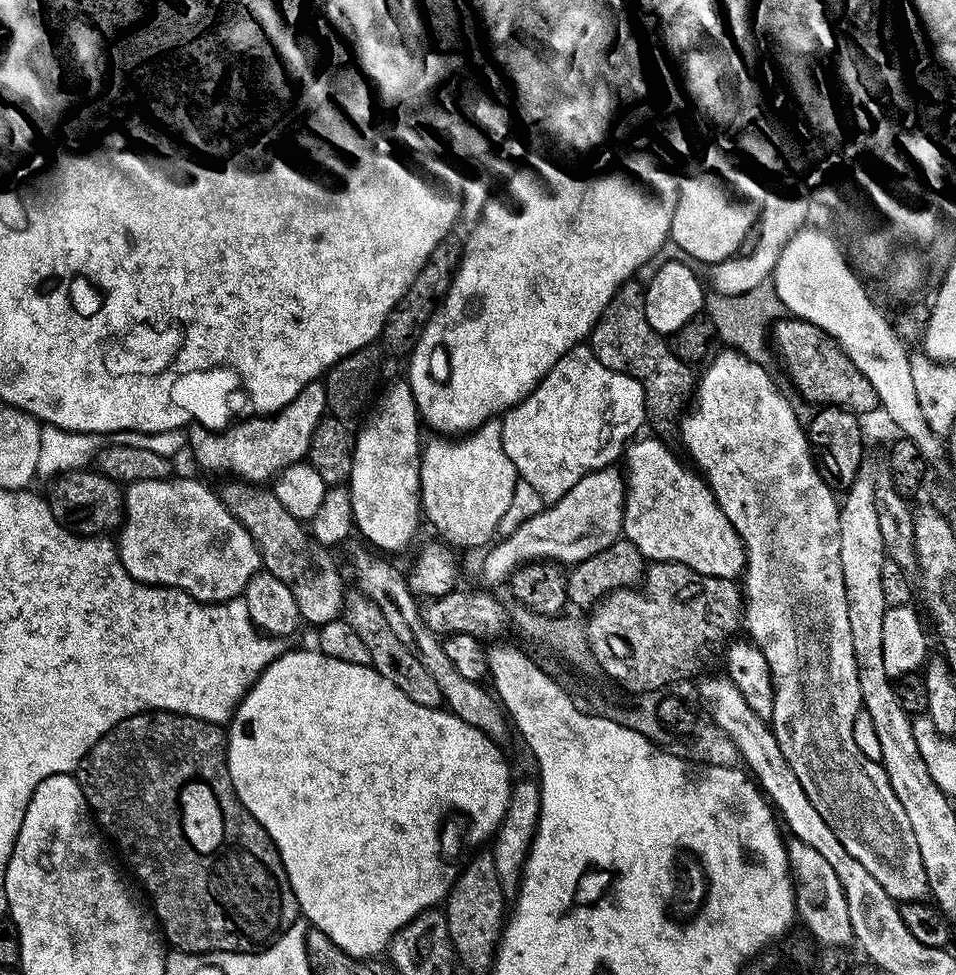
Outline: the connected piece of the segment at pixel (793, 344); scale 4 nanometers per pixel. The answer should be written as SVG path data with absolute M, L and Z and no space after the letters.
M785 318L771 325L771 334L775 359L778 364L780 360L785 374L792 379L792 384L800 391L802 399L809 400L815 406L845 408L847 412L857 414L877 411L878 401L874 386L870 386L862 370L858 370L858 366L850 362L838 342L831 340L818 326L805 320Z

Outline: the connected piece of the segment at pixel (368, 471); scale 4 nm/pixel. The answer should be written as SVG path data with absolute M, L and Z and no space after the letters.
M407 379L392 380L385 388L383 385L370 415L364 422L364 429L355 433L354 466L350 481L354 528L373 544L373 549L384 554L400 552L415 538L416 531L420 528L420 520L422 524L422 421Z

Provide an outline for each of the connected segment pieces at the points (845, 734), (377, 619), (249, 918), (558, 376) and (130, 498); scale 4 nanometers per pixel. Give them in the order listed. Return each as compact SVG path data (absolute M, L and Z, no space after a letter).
M724 350L713 358L711 364L707 365L703 372L704 377L701 380L699 377L694 388L694 403L683 413L682 419L679 421L679 424L681 423L680 440L684 443L685 450L688 451L687 459L695 465L699 475L704 477L708 487L712 489L712 495L716 497L716 505L722 510L722 514L726 514L726 518L730 518L730 526L734 526L734 530L744 543L746 567L742 573L744 598L742 624L746 632L748 628L749 634L752 635L748 635L751 643L759 648L772 671L776 691L774 731L778 746L782 746L782 754L786 754L786 762L790 762L790 770L794 770L798 782L802 782L802 790L806 790L806 798L810 798L810 802L814 802L814 810L818 810L818 814L822 814L822 818L830 826L830 830L834 830L838 842L842 842L842 846L846 846L849 854L858 858L858 862L862 862L862 866L866 866L866 870L870 870L870 874L874 874L874 878L878 878L878 886L882 886L882 890L886 890L886 894L890 894L890 898L894 901L923 901L929 895L930 887L926 866L918 848L918 838L914 836L914 826L910 826L910 818L906 818L906 810L902 810L902 802L898 802L898 798L890 786L884 765L880 760L866 758L866 754L862 754L862 750L858 750L858 742L854 742L854 724L858 714L862 711L862 705L858 686L858 662L854 654L854 634L850 634L850 610L846 610L846 582L842 582L840 504L837 493L829 488L828 483L821 478L812 445L808 443L805 425L802 420L800 424L791 402L780 393L780 388L772 381L771 371L767 367L756 365L741 352Z
M352 590L347 593L344 601L343 619L353 628L354 633L362 638L363 645L370 652L372 659L371 667L375 668L382 678L390 678L410 702L418 702L418 706L439 709L442 704L438 685L430 678L429 671L418 662L418 658L411 648L407 648L402 642L394 638L393 631L390 630L389 623L386 622L381 610L377 605L366 597L359 590Z
M140 712L136 716L126 718L116 728L111 728L98 743L86 754L74 775L82 786L82 794L88 803L88 811L95 823L120 847L126 863L132 867L140 884L152 895L151 911L162 933L163 939L177 952L193 954L215 954L217 952L255 952L263 950L281 936L291 924L297 923L298 909L296 895L288 881L286 870L282 866L282 858L266 830L242 806L238 794L232 785L228 773L228 744L230 742L231 725L218 725L209 722L208 717L189 712Z
M577 346L572 349L571 353L564 357L563 360L548 371L546 378L542 380L539 387L532 392L528 399L523 403L517 404L510 412L505 412L500 424L500 437L502 438L502 446L506 450L506 458L510 458L510 462L514 462L516 467L517 477L521 481L524 480L529 484L527 486L533 493L541 497L544 502L555 502L560 500L568 491L586 475L595 469L610 468L617 463L616 459L625 455L629 443L637 439L640 427L646 421L646 409L644 406L644 391L638 381L633 376L628 375L627 372L615 372L606 366L602 366L602 362L598 362L598 358L592 355L591 347Z
M169 478L167 480L143 480L127 485L123 489L124 493L124 515L122 523L118 529L118 551L122 566L136 580L141 580L144 584L155 584L161 588L176 588L180 592L185 592L187 596L192 596L205 604L222 604L226 600L235 600L243 597L248 583L252 581L261 571L262 561L260 551L256 548L254 538L239 524L223 503L215 491L211 492L200 480L176 480Z

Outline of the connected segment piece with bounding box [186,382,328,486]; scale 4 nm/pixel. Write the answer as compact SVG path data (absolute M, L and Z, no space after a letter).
M323 383L307 384L281 412L273 416L261 416L233 423L223 430L203 428L193 424L187 429L190 454L200 468L208 472L221 472L224 478L235 478L253 486L264 486L275 481L280 473L294 464L299 464L312 449L316 427L326 418L328 403Z

